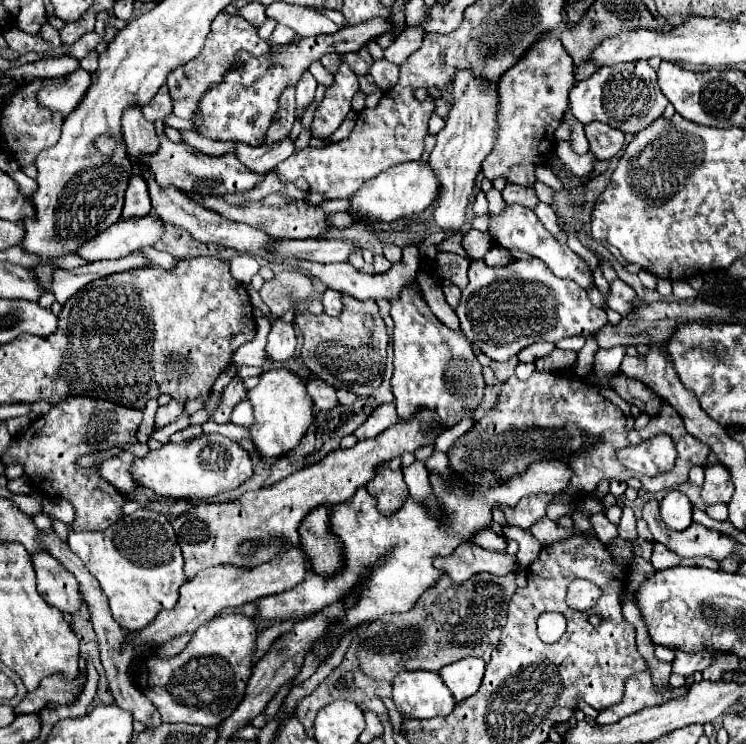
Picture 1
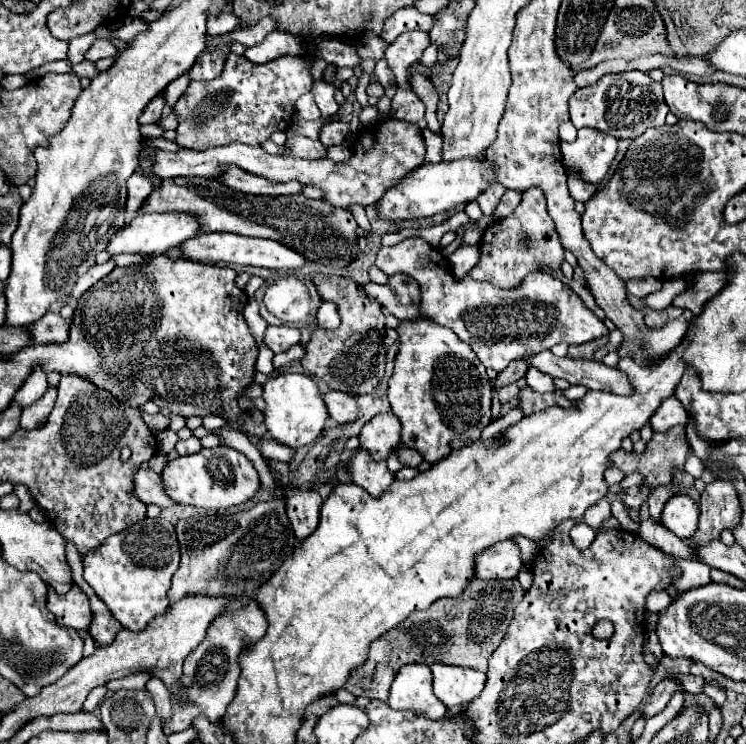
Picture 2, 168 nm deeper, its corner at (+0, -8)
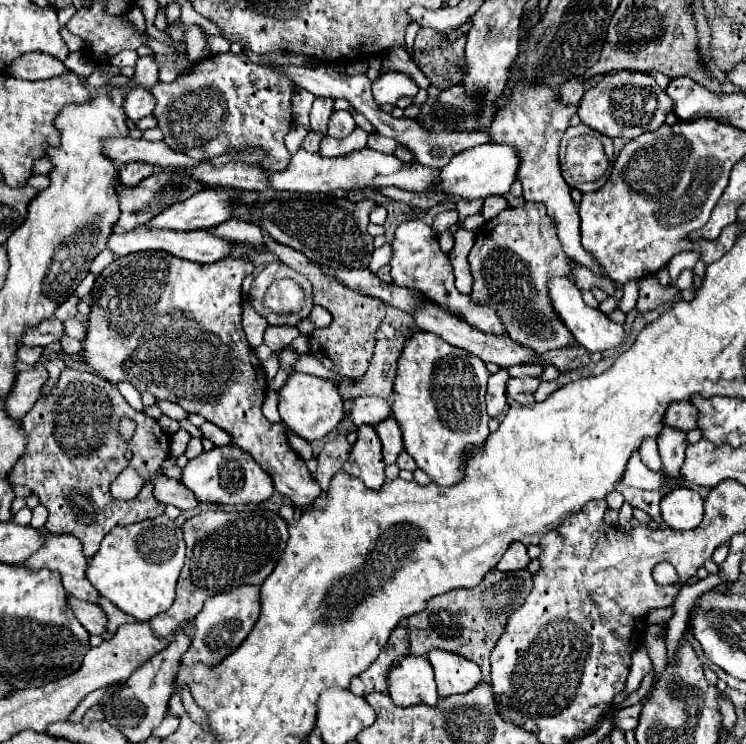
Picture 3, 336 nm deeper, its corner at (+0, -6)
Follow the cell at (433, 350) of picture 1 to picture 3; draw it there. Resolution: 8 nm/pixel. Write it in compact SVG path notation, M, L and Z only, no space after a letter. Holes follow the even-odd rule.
M415 333L401 353L393 417L403 431L405 451L437 485L457 485L465 477L467 457L481 451L489 437L489 415L485 413L487 377L489 371L479 357L449 345L433 333Z

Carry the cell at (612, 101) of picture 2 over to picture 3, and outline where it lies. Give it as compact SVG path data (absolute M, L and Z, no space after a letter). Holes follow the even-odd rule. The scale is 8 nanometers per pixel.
M621 71L609 77L601 77L599 83L585 91L577 115L591 129L607 135L607 137L623 137L635 139L645 131L655 131L665 123L667 113L671 111L671 99L665 91L661 91L655 79L647 73L637 71Z

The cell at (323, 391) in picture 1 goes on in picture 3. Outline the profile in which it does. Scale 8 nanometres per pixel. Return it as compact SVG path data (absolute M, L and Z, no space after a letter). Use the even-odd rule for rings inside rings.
M357 397L351 401L349 413L355 425L377 425L391 417L391 405L381 397Z

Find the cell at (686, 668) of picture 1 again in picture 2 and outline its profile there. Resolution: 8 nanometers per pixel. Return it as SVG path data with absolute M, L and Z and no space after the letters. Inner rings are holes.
M665 679L665 681L661 681L655 689L653 689L653 693L651 693L651 697L649 697L649 701L647 701L647 705L645 705L645 709L643 709L643 715L645 717L653 717L655 713L659 713L661 709L665 709L665 705L669 703L669 699L673 697L673 693L677 693L677 691L685 691L683 689L683 685L681 685L681 681L677 681L677 679Z

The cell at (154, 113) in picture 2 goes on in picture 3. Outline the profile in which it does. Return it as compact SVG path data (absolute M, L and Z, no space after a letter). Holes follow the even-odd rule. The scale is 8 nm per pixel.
M139 87L139 89L131 89L131 91L127 93L125 101L123 101L123 109L125 109L125 113L127 113L133 121L139 121L139 119L151 115L153 105L155 105L153 95L151 95L147 89L141 89L141 87Z

